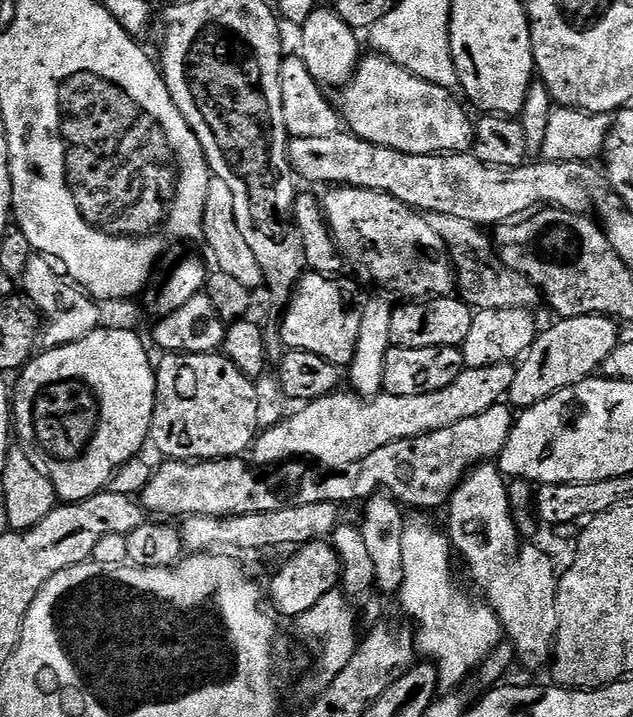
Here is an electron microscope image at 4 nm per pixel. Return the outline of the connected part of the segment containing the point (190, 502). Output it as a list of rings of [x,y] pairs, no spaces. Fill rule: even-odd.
[[[247,459],[169,460],[153,471],[150,482],[138,497],[145,513],[161,512],[164,518],[186,516],[245,516],[273,512],[285,507],[283,500],[270,485],[256,477],[257,469]]]

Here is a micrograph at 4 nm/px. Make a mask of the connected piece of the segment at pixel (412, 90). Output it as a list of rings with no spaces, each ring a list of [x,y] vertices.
[[[368,54],[356,65],[356,72],[351,81],[345,84],[339,93],[338,111],[352,135],[366,142],[374,142],[378,146],[386,146],[390,150],[415,156],[464,154],[474,144],[474,120],[473,117],[468,117],[469,109],[456,101],[456,95],[453,89],[434,86],[434,82],[426,82],[410,74],[410,70],[390,62],[384,56]]]

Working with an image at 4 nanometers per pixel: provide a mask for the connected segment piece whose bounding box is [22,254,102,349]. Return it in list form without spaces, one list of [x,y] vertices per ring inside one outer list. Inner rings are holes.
[[[33,254],[26,262],[22,277],[22,292],[25,292],[23,295],[26,297],[27,303],[39,313],[44,323],[42,344],[45,349],[60,348],[64,344],[78,342],[82,338],[86,338],[86,334],[101,327],[102,324],[102,320],[100,320],[101,305],[93,297],[81,291],[79,287],[69,283],[67,279],[61,276],[60,280],[59,275],[61,276],[61,273],[57,271],[49,257]]]

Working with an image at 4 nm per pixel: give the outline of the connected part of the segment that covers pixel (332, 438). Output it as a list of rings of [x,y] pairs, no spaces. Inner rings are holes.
[[[495,364],[489,368],[470,368],[465,367],[462,374],[458,374],[458,378],[454,378],[454,382],[450,382],[450,386],[446,386],[442,390],[434,390],[434,394],[402,394],[401,396],[390,396],[381,394],[371,398],[365,398],[359,394],[353,394],[351,391],[337,390],[332,395],[326,398],[318,398],[317,400],[309,400],[293,414],[289,420],[282,420],[273,428],[265,427],[263,431],[257,435],[256,443],[250,449],[250,460],[253,465],[261,466],[260,464],[276,464],[279,460],[288,460],[291,456],[309,456],[312,460],[321,460],[325,464],[325,469],[339,470],[350,466],[354,462],[358,462],[362,458],[366,458],[366,454],[374,454],[374,450],[382,450],[382,446],[386,446],[390,442],[398,442],[406,438],[418,438],[430,434],[434,430],[446,430],[446,426],[454,426],[456,422],[462,422],[464,418],[474,418],[474,414],[486,414],[486,410],[490,410],[490,406],[501,403],[507,397],[510,386],[514,382],[516,368],[512,364]]]

